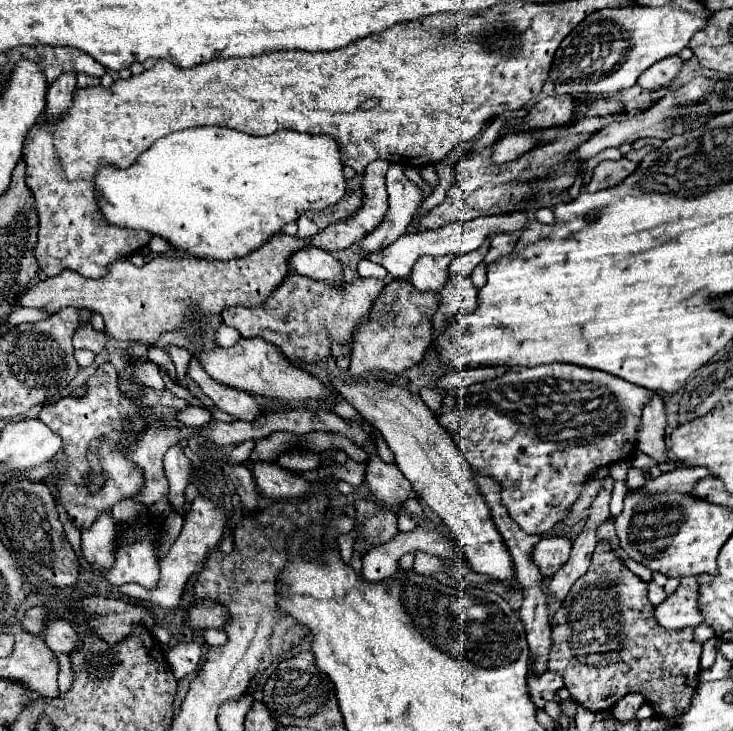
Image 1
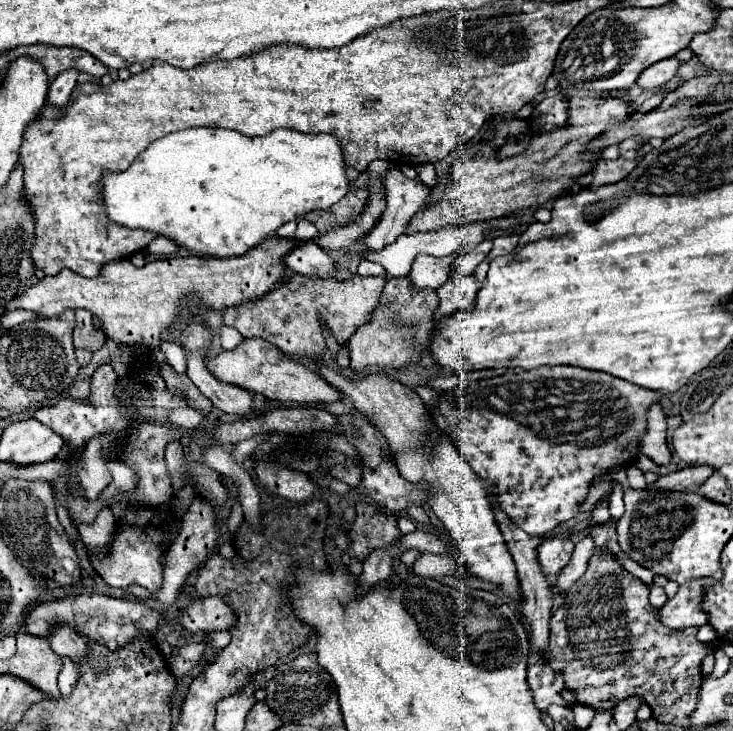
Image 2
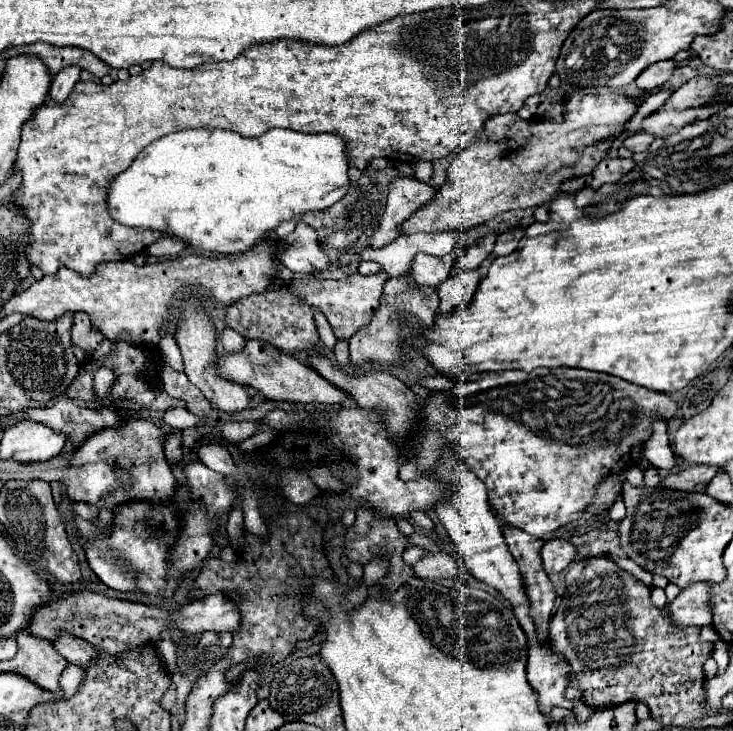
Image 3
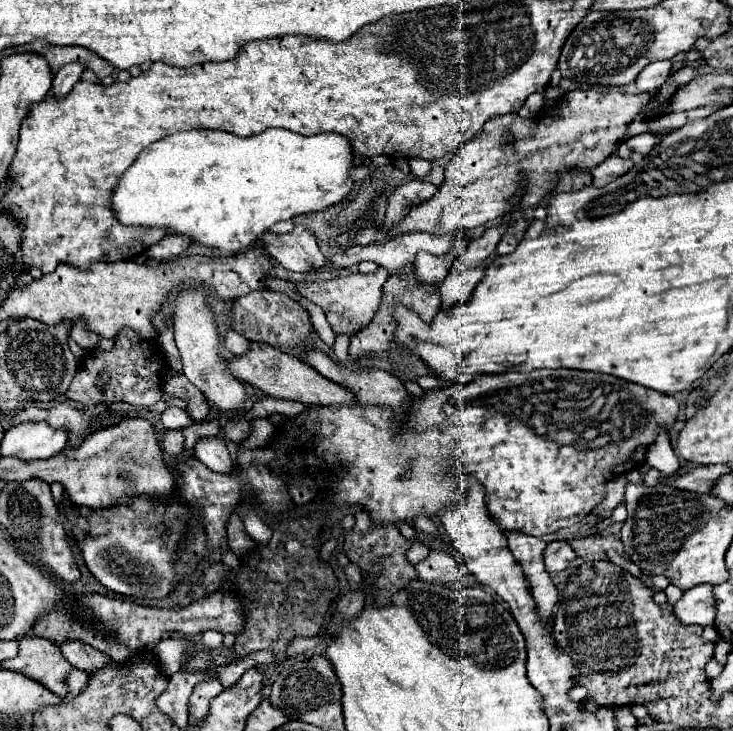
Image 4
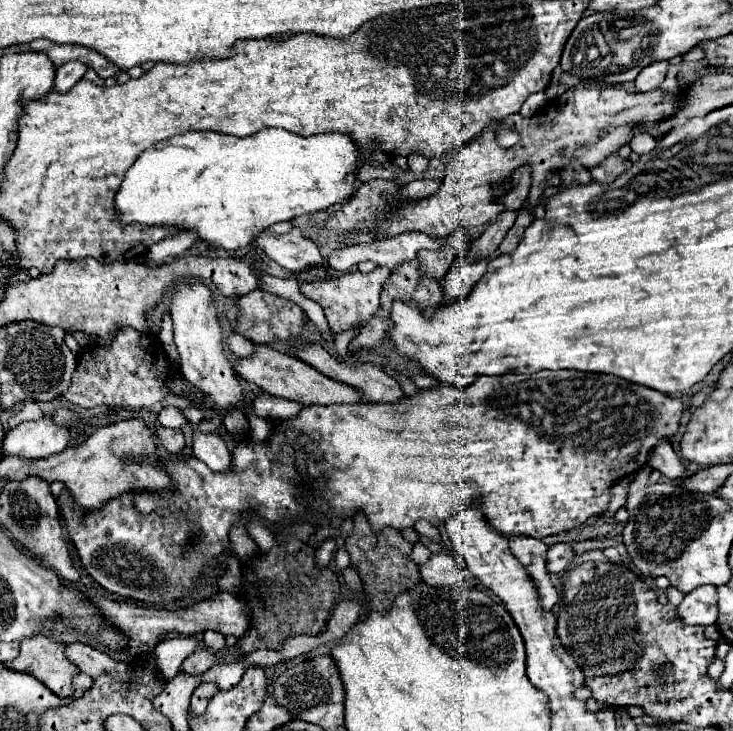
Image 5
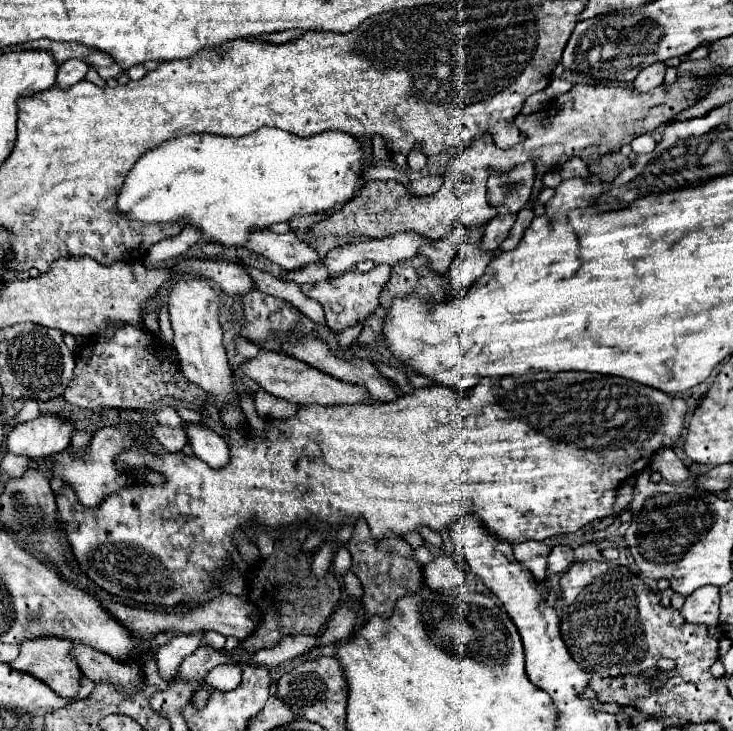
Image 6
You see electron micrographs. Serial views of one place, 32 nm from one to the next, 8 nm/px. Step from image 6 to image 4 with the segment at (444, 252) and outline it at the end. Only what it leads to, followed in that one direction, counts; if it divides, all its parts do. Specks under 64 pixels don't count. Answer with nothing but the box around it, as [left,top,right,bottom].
[414,252,456,284]

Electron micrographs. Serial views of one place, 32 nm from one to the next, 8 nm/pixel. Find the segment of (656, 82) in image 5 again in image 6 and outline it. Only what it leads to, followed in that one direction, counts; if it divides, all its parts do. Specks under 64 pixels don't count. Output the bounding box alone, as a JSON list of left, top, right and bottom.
[634,62,666,92]

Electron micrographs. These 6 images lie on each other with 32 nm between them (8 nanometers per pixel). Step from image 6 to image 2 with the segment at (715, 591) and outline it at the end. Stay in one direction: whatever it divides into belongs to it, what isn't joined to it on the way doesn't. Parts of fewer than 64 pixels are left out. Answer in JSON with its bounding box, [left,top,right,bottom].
[660,580,708,628]

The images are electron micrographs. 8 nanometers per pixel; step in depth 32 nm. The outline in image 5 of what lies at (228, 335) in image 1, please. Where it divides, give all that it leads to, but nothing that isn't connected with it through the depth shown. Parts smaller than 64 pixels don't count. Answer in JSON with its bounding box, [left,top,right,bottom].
[228,334,256,358]

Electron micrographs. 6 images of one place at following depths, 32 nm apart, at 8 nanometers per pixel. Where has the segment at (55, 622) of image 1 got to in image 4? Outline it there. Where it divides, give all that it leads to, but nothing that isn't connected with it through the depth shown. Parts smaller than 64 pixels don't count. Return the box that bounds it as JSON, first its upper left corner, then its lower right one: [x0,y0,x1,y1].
[60,642,124,674]

